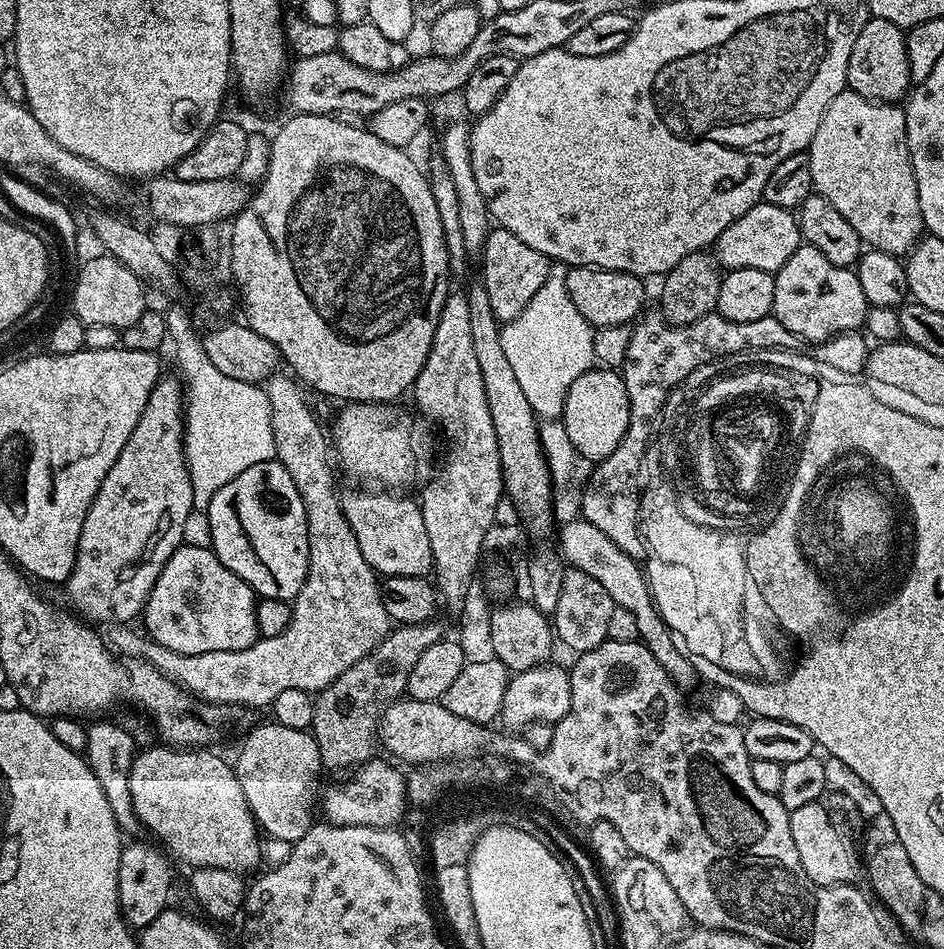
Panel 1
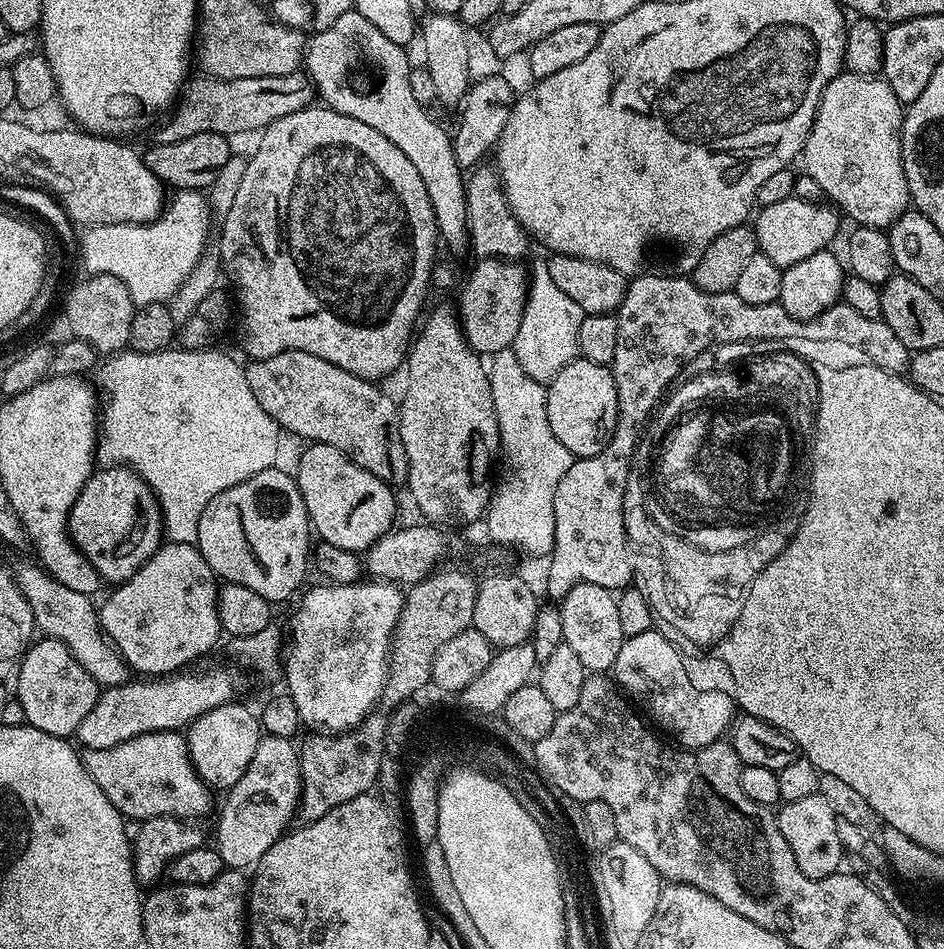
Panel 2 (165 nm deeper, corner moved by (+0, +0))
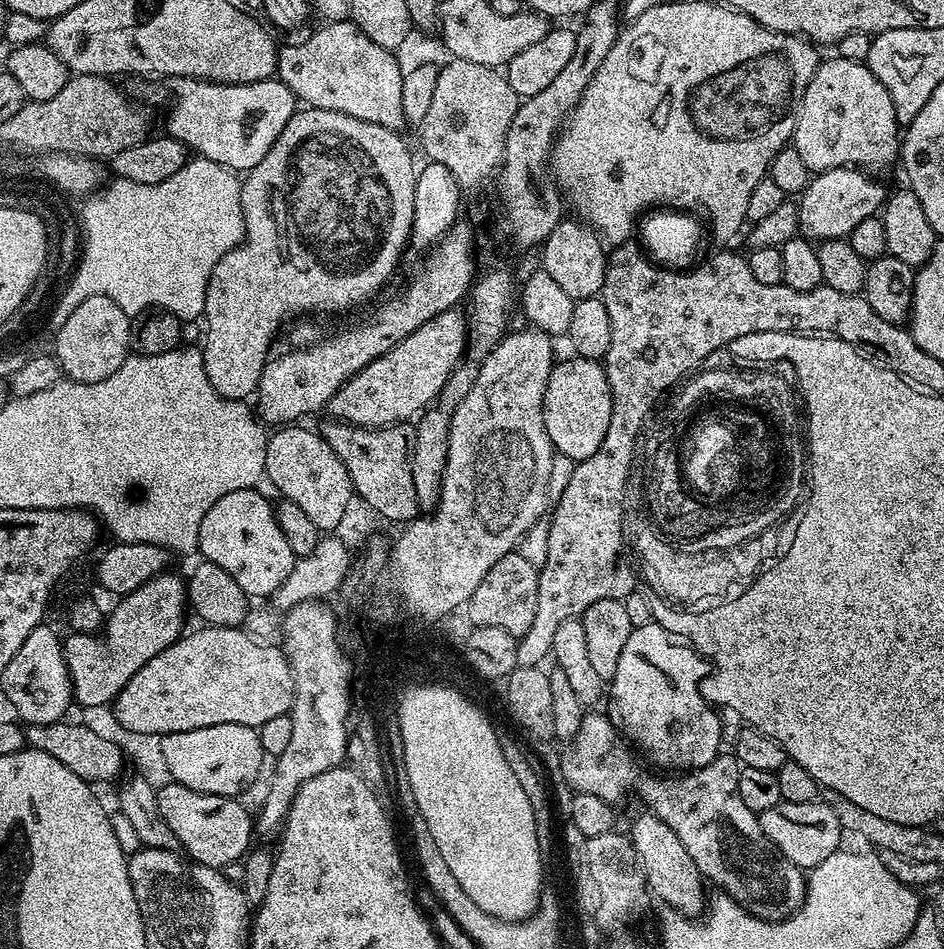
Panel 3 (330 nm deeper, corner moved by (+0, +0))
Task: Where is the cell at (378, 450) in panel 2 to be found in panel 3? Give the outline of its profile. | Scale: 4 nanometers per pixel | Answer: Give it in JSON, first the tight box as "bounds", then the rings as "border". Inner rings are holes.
{"bounds":[318,418,420,524],"border":[[[335,418],[329,421],[329,424],[319,425],[318,431],[346,466],[353,493],[361,495],[381,519],[384,517],[401,524],[417,519],[420,507],[414,490],[414,474],[410,470],[415,427],[407,423],[385,428],[360,428],[357,424],[345,424]]]}

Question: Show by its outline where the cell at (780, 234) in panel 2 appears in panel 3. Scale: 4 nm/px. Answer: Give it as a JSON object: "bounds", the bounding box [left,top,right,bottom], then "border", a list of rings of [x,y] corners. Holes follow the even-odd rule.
{"bounds":[798,168,886,242],"border":[[[835,168],[817,172],[809,179],[798,197],[800,232],[813,242],[842,240],[858,226],[858,222],[877,215],[884,207],[886,191],[875,175],[859,168]]]}

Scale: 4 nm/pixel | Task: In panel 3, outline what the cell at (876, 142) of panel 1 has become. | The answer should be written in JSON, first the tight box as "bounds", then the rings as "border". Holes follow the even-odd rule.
{"bounds":[790,58,902,174],"border":[[[839,58],[825,59],[814,70],[814,78],[800,93],[796,110],[796,129],[792,135],[790,144],[798,150],[802,162],[806,162],[809,173],[825,172],[835,168],[859,168],[872,174],[880,174],[883,168],[888,168],[892,163],[897,163],[900,156],[902,143],[902,126],[896,121],[894,114],[894,102],[874,78],[867,63],[850,62]]]}

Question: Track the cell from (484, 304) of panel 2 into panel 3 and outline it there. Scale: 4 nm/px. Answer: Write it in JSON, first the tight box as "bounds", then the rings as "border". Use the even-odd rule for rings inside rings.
{"bounds":[327,308,468,428],"border":[[[451,308],[426,322],[426,326],[418,326],[410,338],[402,338],[394,350],[390,350],[382,358],[374,358],[370,366],[366,366],[354,378],[350,378],[340,387],[338,394],[330,398],[327,411],[337,420],[345,424],[357,424],[360,428],[385,428],[391,424],[407,424],[415,421],[440,395],[442,386],[450,378],[450,374],[465,359],[468,346],[468,318],[463,311]]]}

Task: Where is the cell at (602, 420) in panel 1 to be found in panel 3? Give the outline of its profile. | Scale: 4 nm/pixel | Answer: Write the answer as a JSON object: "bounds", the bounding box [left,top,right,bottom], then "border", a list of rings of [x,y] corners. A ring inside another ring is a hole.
{"bounds":[544,355,612,461],"border":[[[573,355],[572,360],[553,363],[544,395],[544,425],[553,449],[574,461],[585,460],[602,446],[610,426],[612,395],[608,375],[601,361]]]}

